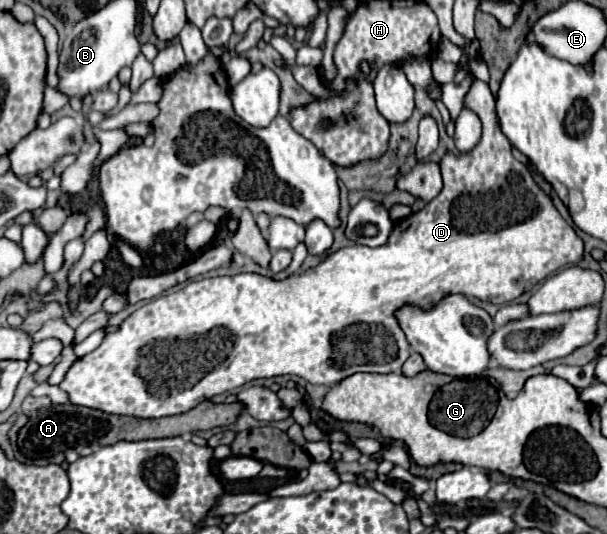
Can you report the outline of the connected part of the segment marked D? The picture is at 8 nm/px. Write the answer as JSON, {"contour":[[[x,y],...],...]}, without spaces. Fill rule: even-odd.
{"contour":[[[476,80],[474,86],[470,88],[468,96],[466,96],[466,104],[464,106],[470,108],[470,110],[476,110],[476,114],[480,116],[480,120],[482,120],[482,140],[470,152],[464,152],[464,154],[458,154],[458,156],[454,156],[452,152],[444,154],[444,158],[440,162],[440,170],[442,170],[442,178],[444,178],[442,192],[434,200],[430,200],[424,206],[424,210],[420,210],[416,214],[410,214],[408,218],[398,220],[396,226],[394,226],[394,232],[392,232],[392,238],[390,238],[388,246],[380,246],[380,248],[348,246],[348,248],[342,248],[338,252],[328,254],[314,270],[308,270],[308,272],[304,272],[300,276],[288,276],[282,282],[274,282],[274,280],[264,278],[264,276],[258,276],[258,274],[211,276],[210,273],[213,271],[211,270],[204,276],[198,276],[192,278],[192,280],[186,280],[182,284],[176,284],[176,286],[168,288],[161,296],[144,302],[142,308],[138,308],[136,312],[132,312],[122,322],[122,326],[116,332],[106,334],[104,336],[104,342],[92,354],[86,354],[84,358],[78,358],[72,364],[72,368],[68,370],[64,382],[60,384],[60,388],[68,394],[70,402],[76,404],[76,406],[94,408],[94,410],[102,410],[102,412],[108,412],[108,414],[136,416],[136,418],[164,418],[164,416],[174,416],[174,414],[188,412],[194,406],[198,406],[202,400],[208,400],[212,396],[224,394],[228,390],[236,390],[236,388],[240,388],[240,386],[244,386],[244,384],[248,384],[252,380],[258,380],[258,378],[272,378],[272,376],[282,376],[282,374],[296,374],[296,376],[300,376],[300,378],[304,378],[304,380],[308,380],[312,384],[324,384],[324,386],[330,386],[332,388],[332,386],[340,384],[344,378],[348,378],[348,376],[352,376],[356,372],[398,374],[400,368],[402,368],[402,364],[410,358],[410,344],[408,344],[404,332],[400,330],[400,326],[398,326],[398,322],[394,318],[394,310],[400,308],[402,304],[410,302],[410,304],[418,304],[422,308],[430,308],[434,302],[438,302],[442,296],[446,296],[450,292],[458,292],[458,294],[464,294],[464,296],[474,296],[474,298],[480,298],[480,300],[492,302],[492,304],[506,304],[506,302],[516,300],[520,294],[532,290],[538,282],[542,282],[546,276],[554,274],[556,270],[560,270],[564,266],[574,266],[574,264],[582,262],[582,258],[584,258],[584,242],[578,238],[578,234],[574,232],[574,228],[560,216],[560,212],[556,210],[556,206],[548,198],[548,194],[534,182],[534,178],[528,172],[528,168],[512,156],[510,142],[508,142],[508,138],[504,136],[504,132],[500,128],[500,120],[496,116],[496,102],[494,102],[494,96],[492,96],[488,84]],[[362,324],[372,326],[372,334],[368,334],[368,332],[360,334],[360,326]],[[336,332],[340,332],[338,352],[340,352],[340,360],[342,360],[340,364],[342,364],[342,368],[336,366],[336,362],[332,360],[332,344],[330,344],[330,338]]]}

